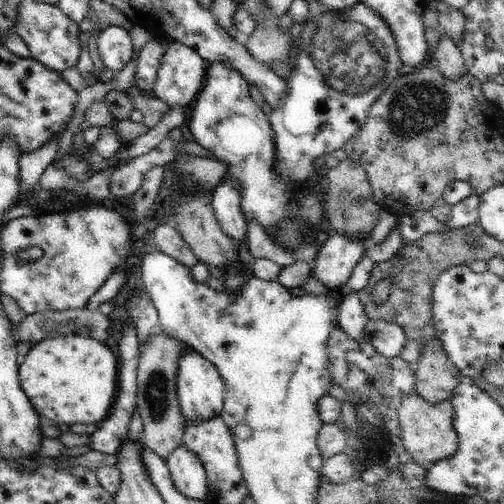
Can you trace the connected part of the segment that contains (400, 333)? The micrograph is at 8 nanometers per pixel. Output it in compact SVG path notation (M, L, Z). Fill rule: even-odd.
M370 319L364 331L374 349L387 358L399 357L408 342L404 330L395 323Z

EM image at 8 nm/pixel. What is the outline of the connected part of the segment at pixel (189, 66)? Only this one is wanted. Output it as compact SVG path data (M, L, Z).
M174 40L166 45L166 52L162 58L157 78L152 88L154 96L162 100L168 107L185 108L192 105L205 83L208 63L194 50Z

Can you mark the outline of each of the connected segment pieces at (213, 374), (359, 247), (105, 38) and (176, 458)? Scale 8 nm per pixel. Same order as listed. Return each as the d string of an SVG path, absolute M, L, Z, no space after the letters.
M193 349L180 356L178 360L177 398L180 404L180 412L185 422L204 422L218 418L224 410L225 385L216 366L212 362L202 358Z
M327 233L321 242L317 258L311 264L312 276L329 291L342 292L368 248L367 240L352 241L339 233Z
M113 23L99 34L98 52L105 69L123 70L132 60L133 50L130 34L122 24Z
M186 446L176 448L165 461L174 488L186 498L204 501L208 496L208 478L200 458Z

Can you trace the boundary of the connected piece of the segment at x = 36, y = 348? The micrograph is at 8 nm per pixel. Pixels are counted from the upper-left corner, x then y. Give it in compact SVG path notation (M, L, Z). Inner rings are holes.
M68 334L65 336L58 336L58 338L46 338L45 340L38 342L38 344L32 346L25 358L26 360L24 360L24 364L19 366L19 380L23 392L26 394L28 400L30 400L30 404L32 404L34 411L39 415L39 417L44 416L52 420L57 426L62 423L69 426L76 423L96 425L100 420L104 421L112 412L114 404L116 403L118 391L119 360L114 358L114 354L112 353L112 350L110 350L109 346L91 338L90 336Z

